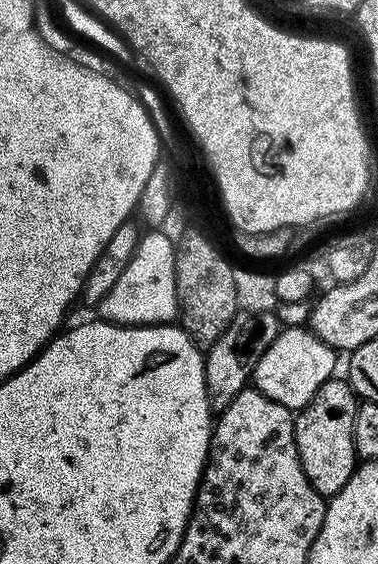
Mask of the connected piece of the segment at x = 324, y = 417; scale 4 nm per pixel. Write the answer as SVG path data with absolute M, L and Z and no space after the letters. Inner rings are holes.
M334 377L319 385L319 393L296 412L293 428L295 429L295 449L311 481L311 489L318 491L322 497L331 497L351 481L351 473L359 466L355 453L355 413L358 397L353 392L348 378Z

